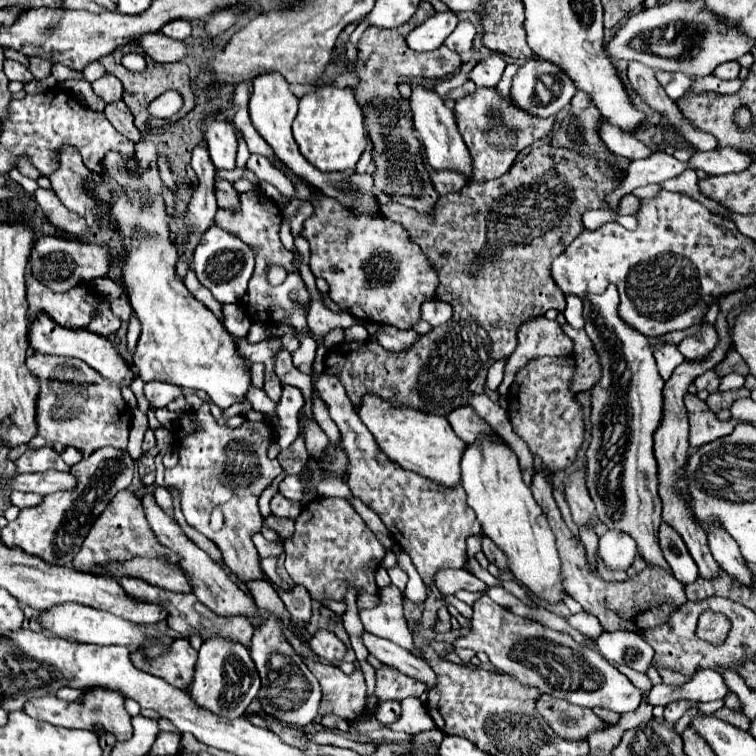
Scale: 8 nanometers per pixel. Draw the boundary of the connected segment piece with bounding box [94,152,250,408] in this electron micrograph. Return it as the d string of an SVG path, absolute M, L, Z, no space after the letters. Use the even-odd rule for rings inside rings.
M108 152L108 156L104 156L108 176L94 178L96 196L100 196L100 204L108 206L112 230L118 234L120 246L126 252L122 280L142 324L142 334L134 350L134 366L144 382L160 380L184 388L198 388L204 390L216 406L230 408L248 392L250 366L238 354L232 336L220 320L216 320L176 276L180 252L176 244L168 240L168 218L172 218L172 212L164 202L164 190L174 192L174 188L166 186L160 178L160 164L144 172L136 172L136 166L132 158L128 162L130 170L120 172L120 156Z

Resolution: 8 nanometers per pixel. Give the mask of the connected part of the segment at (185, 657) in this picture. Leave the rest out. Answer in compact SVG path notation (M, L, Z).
M178 638L172 644L170 652L156 656L152 660L146 660L146 656L140 654L138 650L130 652L130 660L134 662L134 666L138 666L144 672L164 678L168 684L176 688L186 688L192 684L196 656L198 652L192 648L188 638Z

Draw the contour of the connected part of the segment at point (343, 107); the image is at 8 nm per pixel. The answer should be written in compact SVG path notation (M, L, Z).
M320 86L316 92L302 96L292 130L302 156L322 172L352 172L366 150L364 116L348 88Z

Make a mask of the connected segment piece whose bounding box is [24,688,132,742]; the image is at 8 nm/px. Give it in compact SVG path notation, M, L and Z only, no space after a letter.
M102 688L88 690L82 704L68 704L64 700L58 700L56 696L32 698L26 702L24 712L36 720L44 720L44 722L50 722L54 726L64 726L64 728L92 730L92 724L102 724L106 732L112 732L120 742L126 742L132 738L132 724L130 724L130 714L124 708L124 696L112 690L102 690Z

